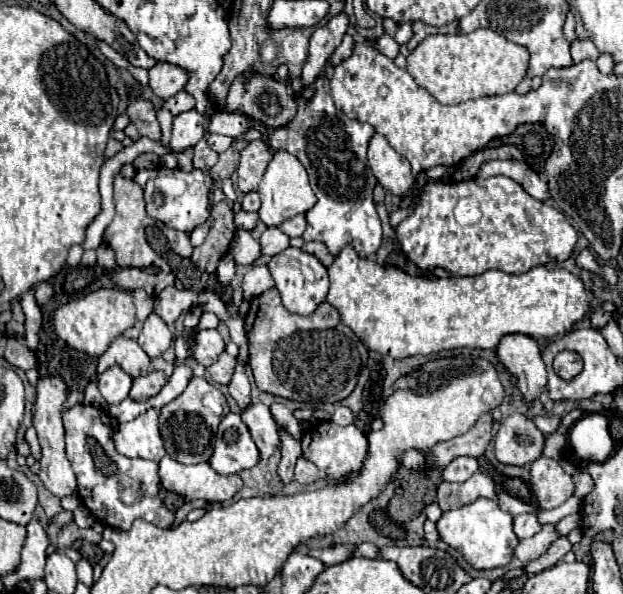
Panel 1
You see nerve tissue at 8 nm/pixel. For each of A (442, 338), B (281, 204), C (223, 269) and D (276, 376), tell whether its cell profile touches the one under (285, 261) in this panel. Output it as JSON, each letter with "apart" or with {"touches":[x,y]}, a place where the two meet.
{"A":{"touches":[329,284]},"B":"apart","C":"apart","D":{"touches":[291,311]}}

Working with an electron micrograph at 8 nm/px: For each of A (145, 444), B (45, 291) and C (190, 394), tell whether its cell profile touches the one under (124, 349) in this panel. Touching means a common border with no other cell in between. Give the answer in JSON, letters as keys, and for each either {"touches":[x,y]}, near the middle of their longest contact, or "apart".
{"A":"apart","B":"apart","C":"apart"}

